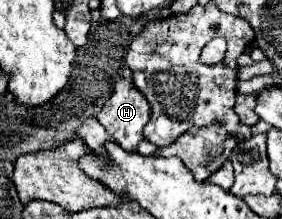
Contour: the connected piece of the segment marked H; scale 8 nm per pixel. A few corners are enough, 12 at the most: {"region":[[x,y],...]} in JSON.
{"region":[[118,79],[98,121],[126,151],[144,141],[150,105]]}

